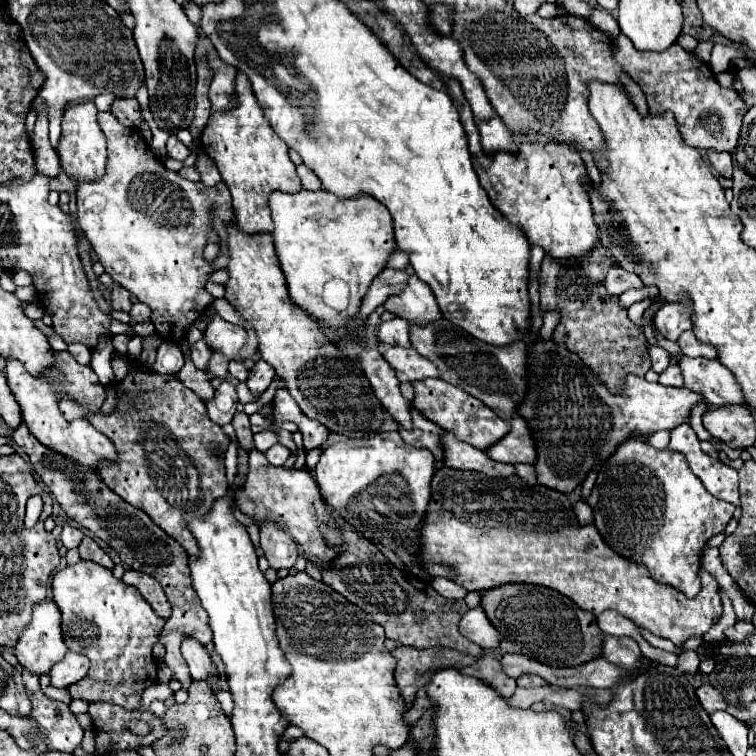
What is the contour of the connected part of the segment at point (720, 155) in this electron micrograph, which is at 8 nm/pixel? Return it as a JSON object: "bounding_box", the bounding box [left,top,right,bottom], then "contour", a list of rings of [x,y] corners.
{"bounding_box":[709,152,733,178],"contour":[[[709,152],[709,162],[711,166],[723,176],[723,178],[731,178],[733,174],[733,158],[727,152]]]}

